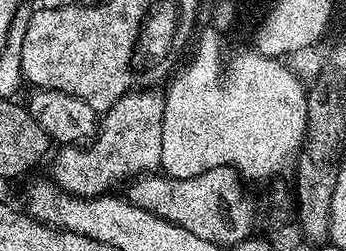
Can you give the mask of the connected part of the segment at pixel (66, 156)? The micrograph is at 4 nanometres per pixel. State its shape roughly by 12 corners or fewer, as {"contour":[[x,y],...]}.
{"contour":[[131,90],[90,145],[55,159],[55,186],[93,199],[161,164],[165,98]]}

